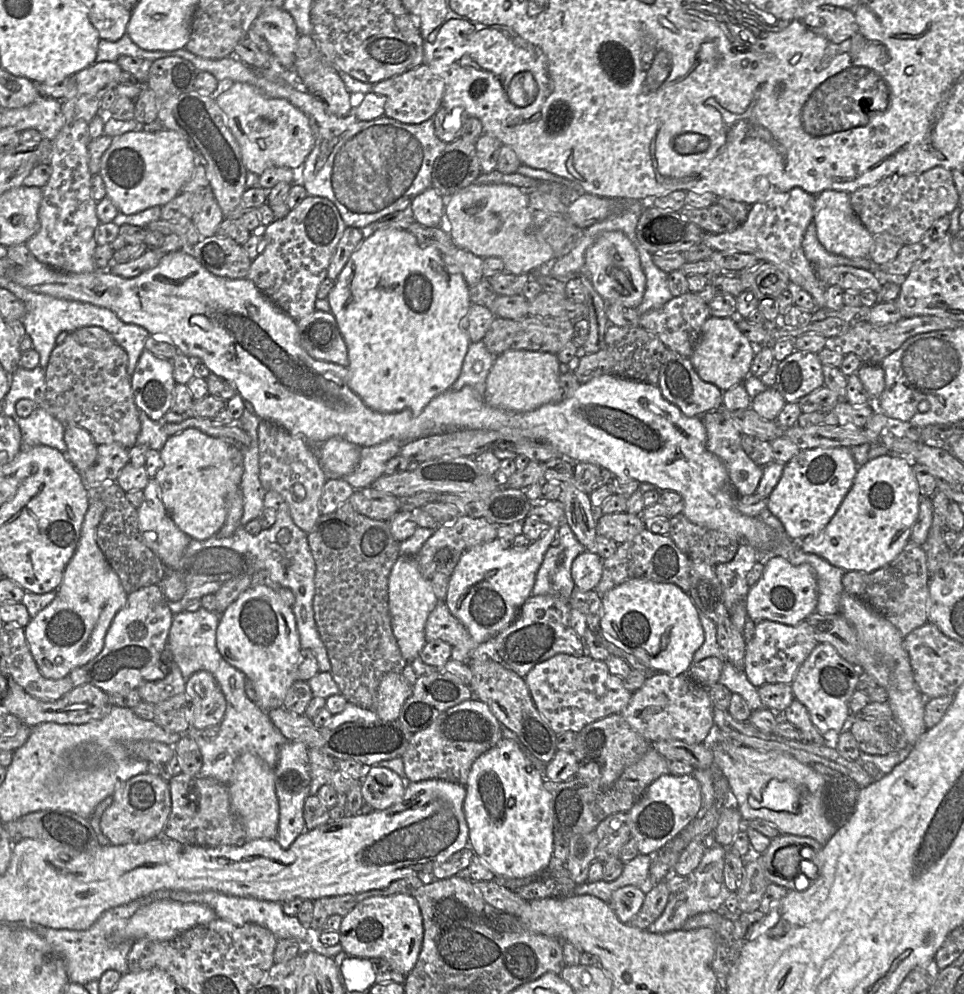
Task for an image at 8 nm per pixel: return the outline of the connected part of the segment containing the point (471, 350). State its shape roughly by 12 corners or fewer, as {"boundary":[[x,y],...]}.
{"boundary":[[470,342],[459,377],[448,390],[471,386],[484,397],[496,357]]}

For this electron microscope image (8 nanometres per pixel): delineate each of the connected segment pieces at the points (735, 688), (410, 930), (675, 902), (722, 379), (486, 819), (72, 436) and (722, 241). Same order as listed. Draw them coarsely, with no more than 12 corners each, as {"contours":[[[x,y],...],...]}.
{"contours":[[[725,662],[718,683],[751,711],[766,708],[744,669]],[[415,898],[360,901],[339,934],[349,959],[407,976],[424,928]],[[707,847],[672,894],[651,933],[682,930],[698,913],[717,911],[730,895],[724,883],[726,847]],[[709,317],[690,357],[721,391],[743,384],[756,352],[733,318]],[[518,742],[472,764],[463,811],[496,877],[553,857],[552,797]],[[65,425],[65,454],[79,472],[95,463],[98,445],[86,429]],[[795,187],[758,202],[714,251],[769,262],[825,307],[825,286],[802,241],[815,196]]]}

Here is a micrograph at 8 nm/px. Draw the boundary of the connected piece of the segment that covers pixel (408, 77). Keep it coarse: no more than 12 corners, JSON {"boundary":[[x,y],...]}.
{"boundary":[[426,64],[376,83],[386,117],[433,118],[445,92]]}

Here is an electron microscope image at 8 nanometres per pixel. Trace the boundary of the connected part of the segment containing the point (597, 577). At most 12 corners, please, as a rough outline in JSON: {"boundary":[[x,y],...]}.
{"boundary":[[579,554],[571,566],[575,586],[594,590],[601,580],[603,559]]}

